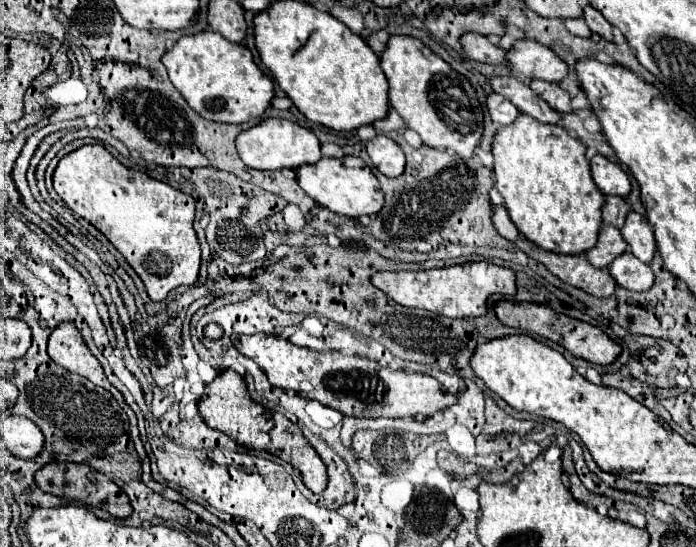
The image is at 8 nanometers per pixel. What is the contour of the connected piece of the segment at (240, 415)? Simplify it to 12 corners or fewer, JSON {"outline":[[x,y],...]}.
{"outline":[[241,375],[203,391],[203,421],[237,445],[301,471],[313,493],[327,471],[301,429],[255,403]]}

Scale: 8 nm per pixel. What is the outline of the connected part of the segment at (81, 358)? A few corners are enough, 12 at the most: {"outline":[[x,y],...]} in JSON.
{"outline":[[71,323],[49,337],[49,357],[59,367],[115,389]]}

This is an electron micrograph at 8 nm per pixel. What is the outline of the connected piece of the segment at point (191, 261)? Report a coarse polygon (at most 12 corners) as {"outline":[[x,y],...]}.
{"outline":[[103,145],[53,187],[151,301],[197,281],[195,201]]}

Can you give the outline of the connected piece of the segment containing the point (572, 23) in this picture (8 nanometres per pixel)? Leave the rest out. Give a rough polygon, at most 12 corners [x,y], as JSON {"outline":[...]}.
{"outline":[[565,19],[565,27],[579,37],[591,37],[583,19]]}

